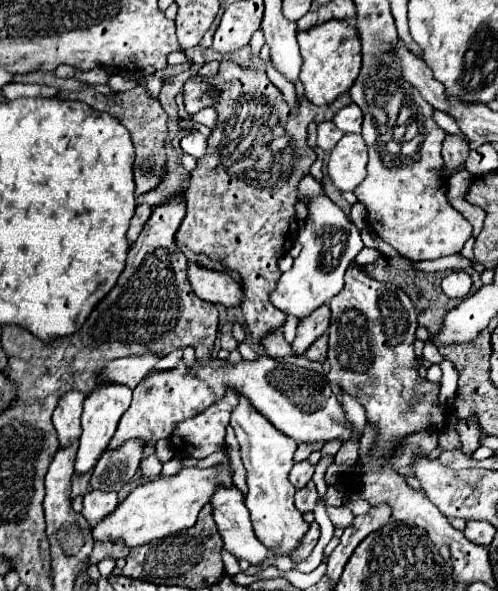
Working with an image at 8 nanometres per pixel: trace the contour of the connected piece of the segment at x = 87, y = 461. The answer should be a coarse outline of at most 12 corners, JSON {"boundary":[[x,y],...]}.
{"boundary":[[127,386],[85,400],[75,474],[91,472],[131,404]]}

